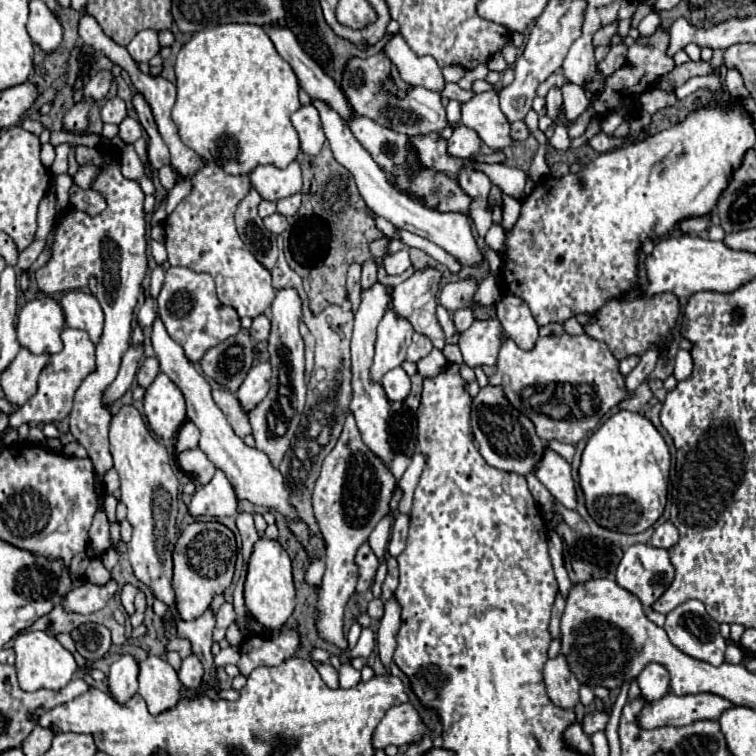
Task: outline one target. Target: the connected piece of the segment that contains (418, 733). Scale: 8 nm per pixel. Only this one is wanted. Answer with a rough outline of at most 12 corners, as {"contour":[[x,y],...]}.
{"contour":[[412,704],[386,712],[374,748],[420,740],[430,728]]}

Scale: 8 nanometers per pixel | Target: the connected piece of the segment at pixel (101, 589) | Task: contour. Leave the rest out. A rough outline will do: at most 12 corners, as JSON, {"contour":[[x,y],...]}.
{"contour":[[84,582],[72,588],[62,608],[92,614],[104,608],[118,584]]}

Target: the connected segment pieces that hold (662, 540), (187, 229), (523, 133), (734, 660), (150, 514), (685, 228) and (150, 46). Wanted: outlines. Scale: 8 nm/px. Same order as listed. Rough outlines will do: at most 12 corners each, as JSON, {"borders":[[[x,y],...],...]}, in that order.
{"borders":[[[672,522],[656,526],[652,546],[670,548],[678,542]],[[206,164],[164,220],[168,262],[240,318],[274,300],[234,226],[248,174]],[[522,120],[510,124],[510,138],[524,142],[530,132]],[[729,643],[725,661],[739,664],[744,656],[743,649]],[[134,406],[110,422],[110,452],[128,508],[134,576],[168,606],[176,634],[172,588],[178,480]],[[710,214],[684,218],[678,228],[684,234],[700,234],[710,228]],[[142,30],[126,46],[136,62],[160,52],[158,34]]]}

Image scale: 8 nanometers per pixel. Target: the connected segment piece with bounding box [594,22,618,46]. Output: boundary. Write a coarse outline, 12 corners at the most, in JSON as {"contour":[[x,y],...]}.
{"contour":[[618,22],[598,28],[594,46],[610,42],[612,32],[618,30]]}

